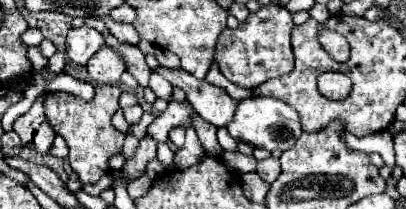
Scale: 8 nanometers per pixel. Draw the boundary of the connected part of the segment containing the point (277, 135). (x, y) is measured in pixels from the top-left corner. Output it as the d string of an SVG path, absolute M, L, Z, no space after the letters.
M254 96L238 104L234 120L228 124L228 132L236 140L272 152L272 150L290 150L302 134L302 124L296 110L284 100L272 96Z

